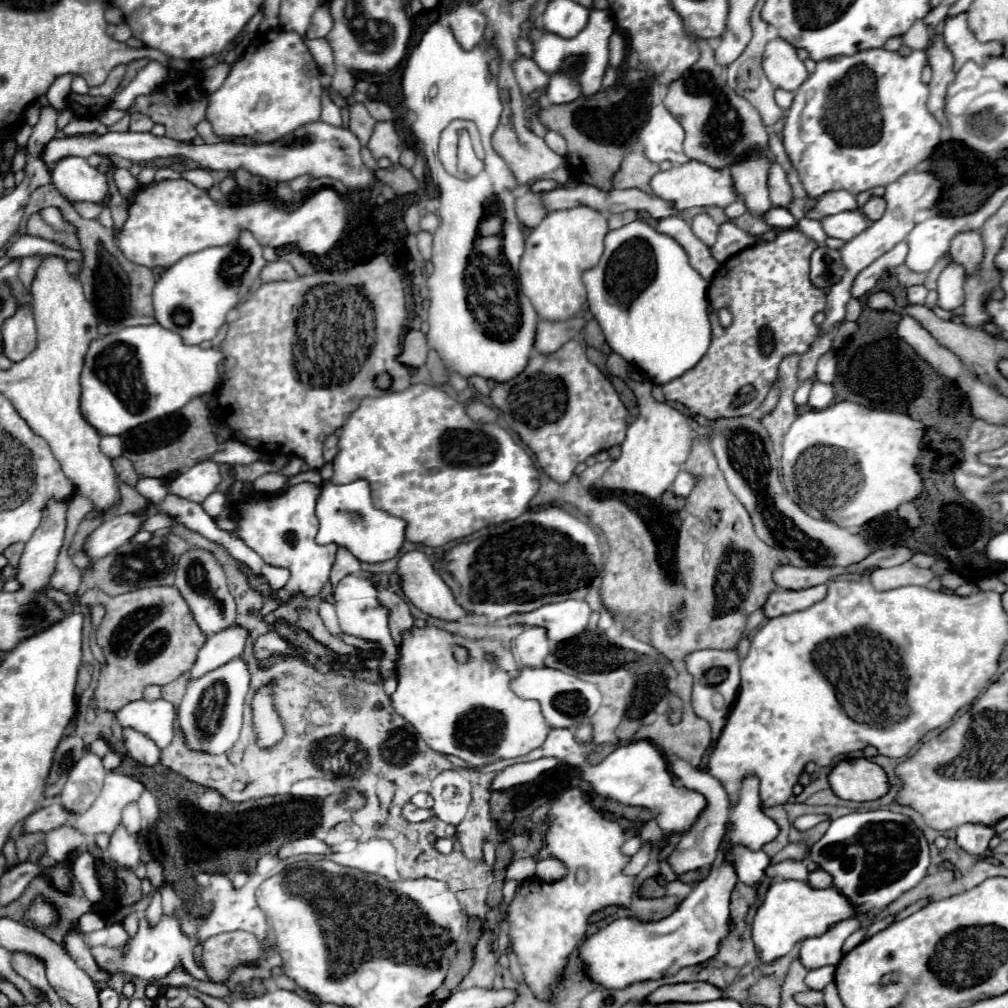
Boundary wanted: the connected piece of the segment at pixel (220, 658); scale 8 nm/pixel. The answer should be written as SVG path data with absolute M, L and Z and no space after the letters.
M232 626L228 630L208 636L206 644L200 648L198 658L190 670L190 680L202 678L206 672L224 666L224 662L238 658L244 650L246 638L248 638L248 630L240 626Z

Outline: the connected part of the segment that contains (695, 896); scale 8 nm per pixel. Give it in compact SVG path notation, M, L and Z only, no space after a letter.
M720 852L708 878L698 882L692 894L668 918L652 924L644 924L634 918L618 918L584 940L580 954L594 982L606 988L626 988L640 980L672 976L684 966L694 966L712 958L718 952L720 940L728 934L728 902L736 880L738 876L732 864L728 864Z

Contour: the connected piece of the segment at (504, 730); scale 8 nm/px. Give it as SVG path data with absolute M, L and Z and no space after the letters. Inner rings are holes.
M436 626L410 628L402 634L402 642L398 646L396 660L396 692L390 696L392 708L408 720L420 738L436 752L446 756L458 756L474 768L488 766L500 758L508 756L524 756L534 748L542 746L550 726L546 724L540 704L536 700L518 698L510 682L518 674L518 664L508 648L504 648L498 640L468 640L458 634L450 634ZM454 646L464 646L468 650L468 662L458 662L454 658Z

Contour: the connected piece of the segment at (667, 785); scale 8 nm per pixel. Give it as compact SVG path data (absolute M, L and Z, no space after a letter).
M648 740L622 744L612 754L608 754L600 764L590 764L588 760L584 760L582 764L576 766L576 772L606 800L614 800L626 806L650 808L656 814L658 826L666 832L686 834L706 806L702 794L692 792L684 786L674 786L666 758Z

